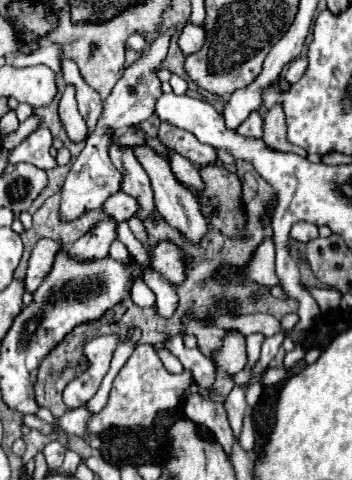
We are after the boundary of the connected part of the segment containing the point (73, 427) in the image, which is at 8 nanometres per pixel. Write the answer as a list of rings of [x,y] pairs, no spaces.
[[[39,408],[37,418],[49,422],[51,426],[61,426],[65,432],[75,434],[75,436],[85,436],[87,432],[87,422],[91,420],[93,412],[87,412],[87,408],[77,408],[77,410],[69,410],[65,416],[55,418],[47,408]]]

